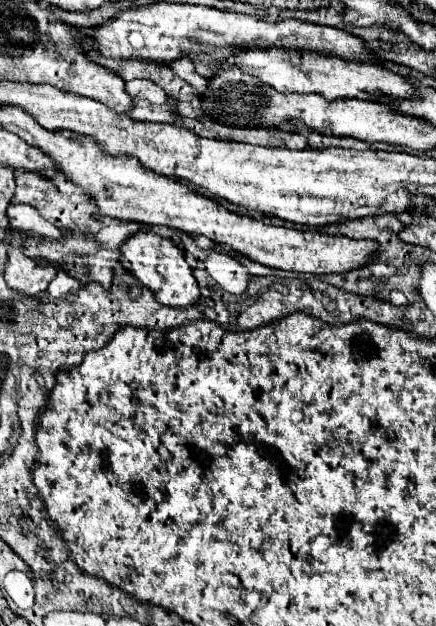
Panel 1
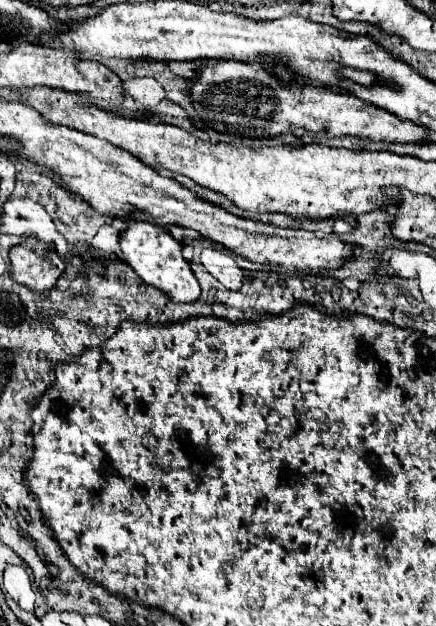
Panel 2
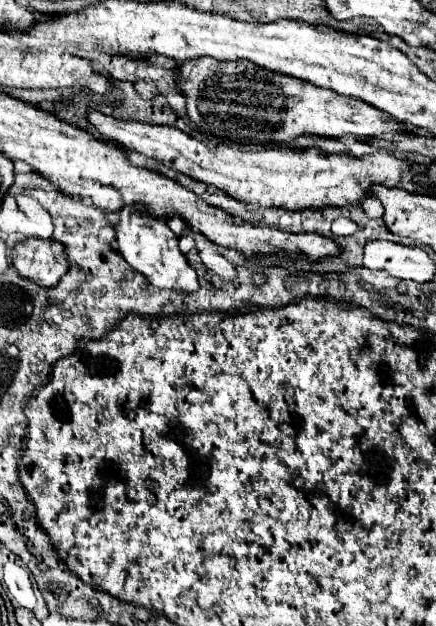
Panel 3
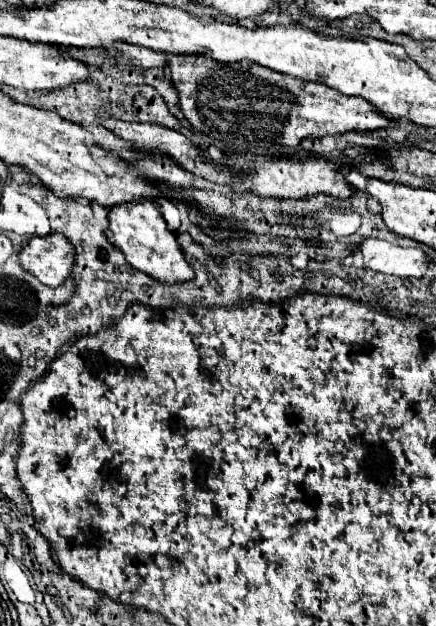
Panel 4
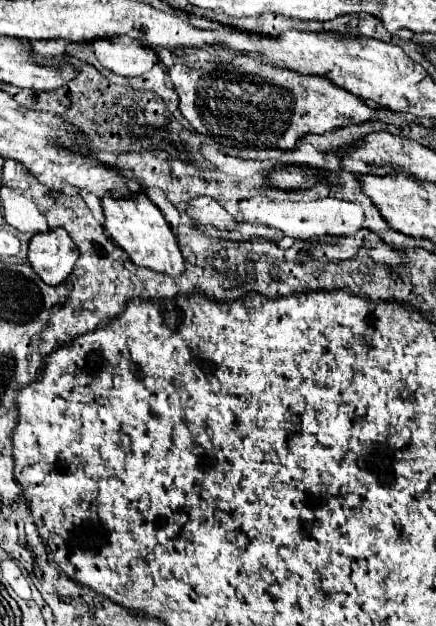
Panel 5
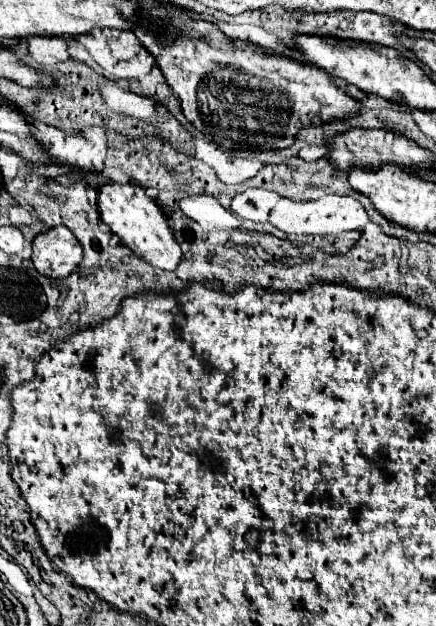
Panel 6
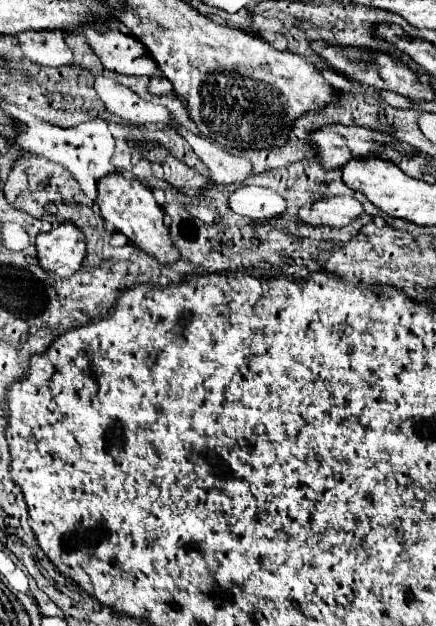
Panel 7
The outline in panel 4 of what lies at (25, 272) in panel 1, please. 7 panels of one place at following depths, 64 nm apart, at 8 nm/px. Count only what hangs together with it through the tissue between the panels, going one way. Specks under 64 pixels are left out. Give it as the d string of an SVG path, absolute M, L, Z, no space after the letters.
M52 232L50 236L34 236L28 242L24 242L24 248L20 252L20 264L34 274L42 284L46 286L60 286L70 276L74 266L76 250L58 232Z

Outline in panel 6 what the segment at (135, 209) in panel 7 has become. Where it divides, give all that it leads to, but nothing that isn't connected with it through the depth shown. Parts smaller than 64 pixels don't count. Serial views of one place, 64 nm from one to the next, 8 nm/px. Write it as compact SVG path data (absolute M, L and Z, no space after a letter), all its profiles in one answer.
M108 182L98 190L98 210L100 218L110 226L114 234L120 236L120 240L140 258L148 260L152 266L162 270L172 270L182 260L182 250L178 242L172 236L172 230L168 228L166 214L160 210L160 206L154 202L154 198L146 196L144 188L136 182L120 184L120 182Z

